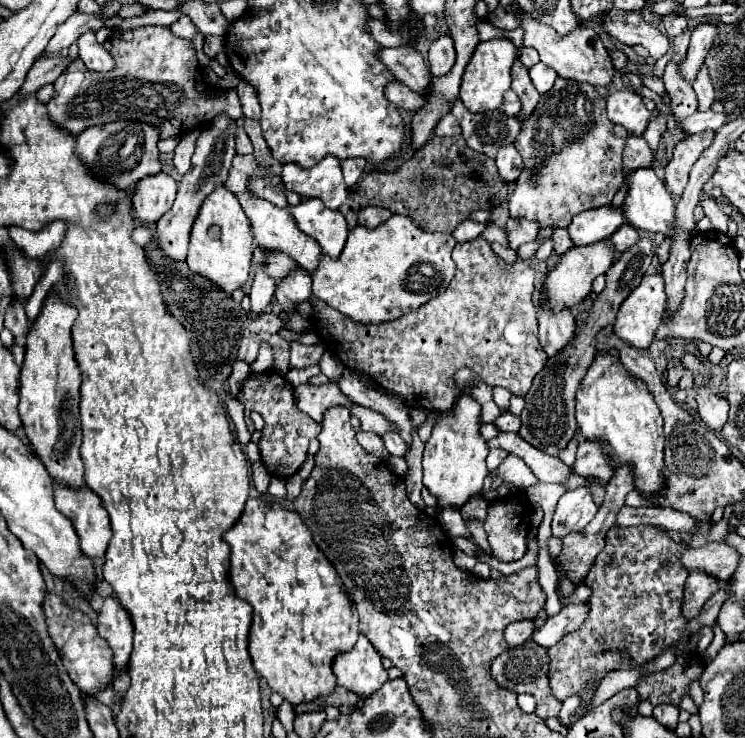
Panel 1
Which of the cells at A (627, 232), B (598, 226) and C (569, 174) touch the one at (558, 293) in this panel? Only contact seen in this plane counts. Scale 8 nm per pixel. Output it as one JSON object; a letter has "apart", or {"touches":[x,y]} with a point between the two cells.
{"A":{"touches":[613,245]},"B":{"touches":[592,243]},"C":"apart"}

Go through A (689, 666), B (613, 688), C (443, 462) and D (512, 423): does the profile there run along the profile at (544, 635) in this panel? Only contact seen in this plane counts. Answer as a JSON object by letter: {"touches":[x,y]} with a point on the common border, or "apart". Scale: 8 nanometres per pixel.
{"A":{"touches":[574,629]},"B":"apart","C":"apart","D":"apart"}

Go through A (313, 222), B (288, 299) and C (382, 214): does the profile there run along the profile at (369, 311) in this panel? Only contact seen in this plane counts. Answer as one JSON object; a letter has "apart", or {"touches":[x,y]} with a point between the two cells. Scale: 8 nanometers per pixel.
{"A":{"touches":[341,250]},"B":{"touches":[310,284]},"C":{"touches":[377,226]}}

